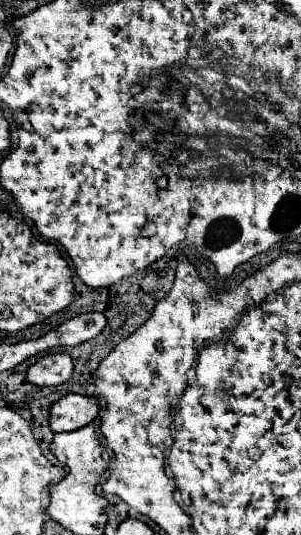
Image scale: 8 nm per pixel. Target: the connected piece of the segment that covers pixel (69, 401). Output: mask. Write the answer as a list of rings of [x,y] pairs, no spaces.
[[[64,395],[50,409],[50,427],[54,433],[74,431],[94,421],[98,415],[96,397]]]

